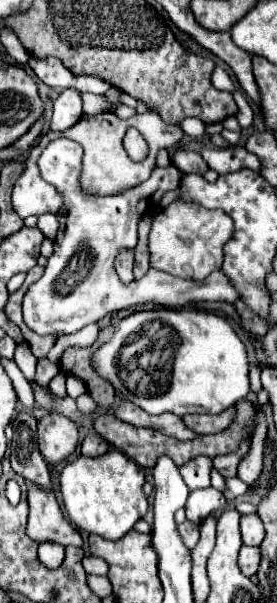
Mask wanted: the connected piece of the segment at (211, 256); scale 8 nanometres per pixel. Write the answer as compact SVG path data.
M173 201L155 215L149 233L151 267L183 279L205 279L223 263L223 245L231 237L233 225L225 213L207 211L195 203Z

